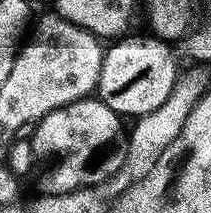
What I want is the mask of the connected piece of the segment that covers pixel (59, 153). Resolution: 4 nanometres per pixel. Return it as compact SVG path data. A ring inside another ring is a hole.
M99 97L79 98L57 110L50 112L36 123L36 133L31 139L35 157L42 163L48 162L49 191L58 194L71 194L73 190L96 188L99 182L112 178L125 169L126 126L123 126L121 115L116 114Z

